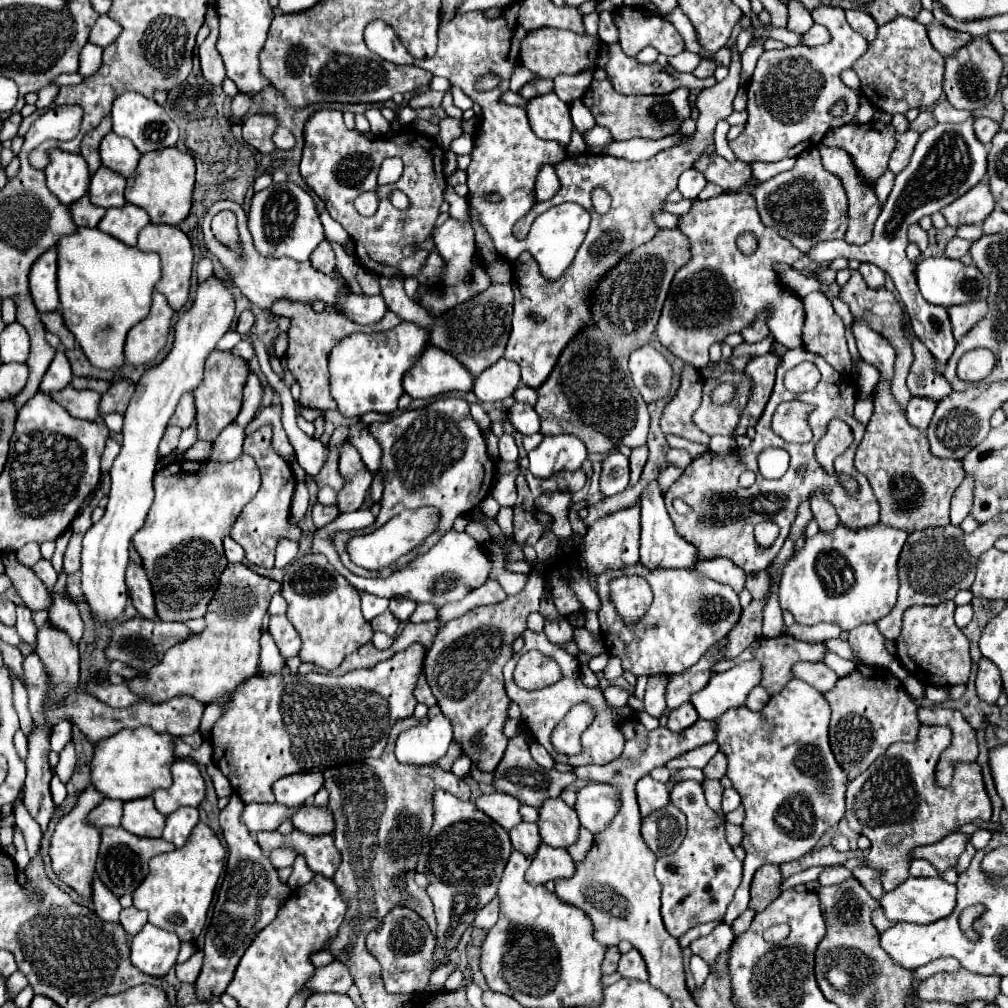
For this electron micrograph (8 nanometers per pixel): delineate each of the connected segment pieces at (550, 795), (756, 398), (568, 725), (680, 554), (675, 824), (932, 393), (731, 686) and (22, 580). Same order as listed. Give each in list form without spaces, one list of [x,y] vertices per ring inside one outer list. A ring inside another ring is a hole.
[[[516,735],[508,741],[508,749],[498,765],[498,769],[494,771],[496,779],[494,779],[494,787],[508,793],[508,795],[514,795],[520,803],[526,803],[526,805],[532,805],[532,807],[542,807],[542,803],[546,799],[556,799],[560,797],[562,789],[566,789],[568,785],[572,785],[576,781],[576,775],[574,773],[560,773],[560,771],[552,771],[552,769],[544,769],[540,767],[532,755],[530,755],[530,749],[528,749],[528,743],[522,735]]]
[[[766,353],[766,355],[758,355],[752,357],[746,365],[746,375],[750,375],[754,379],[754,391],[752,397],[746,405],[746,409],[742,411],[740,423],[734,429],[734,437],[738,435],[746,435],[746,429],[750,425],[756,425],[774,387],[774,377],[776,377],[776,367],[780,363],[780,357],[776,357],[774,353]]]
[[[576,703],[552,731],[554,749],[564,755],[580,753],[580,735],[588,729],[592,717],[594,709],[590,703]]]
[[[652,481],[642,497],[642,535],[640,535],[640,559],[646,567],[686,567],[694,569],[698,563],[698,549],[688,543],[682,535],[678,535],[672,519],[668,517],[668,511],[664,507],[664,499],[660,495],[658,483]]]
[[[672,803],[642,821],[642,837],[656,857],[674,853],[686,835],[686,819]]]
[[[908,327],[906,331],[908,331],[908,339],[912,339],[912,349],[914,349],[914,363],[908,373],[910,395],[940,401],[952,391],[952,387],[940,373],[936,373],[936,363],[926,353],[928,349],[910,333]]]
[[[744,661],[724,673],[714,673],[704,691],[692,695],[700,719],[718,719],[732,707],[742,707],[748,693],[762,681],[762,663]]]
[[[14,553],[8,555],[10,557],[2,557],[6,575],[14,581],[14,589],[22,597],[24,605],[30,607],[30,611],[48,611],[52,607],[52,595],[46,585],[30,571],[30,567],[18,563],[16,557],[12,557]]]

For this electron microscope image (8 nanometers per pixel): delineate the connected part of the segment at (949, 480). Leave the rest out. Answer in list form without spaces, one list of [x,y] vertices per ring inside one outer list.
[[[854,319],[852,333],[854,333],[854,339],[856,339],[856,345],[858,345],[858,351],[860,351],[862,359],[866,363],[878,367],[880,373],[882,373],[882,379],[880,379],[878,389],[874,393],[874,413],[872,413],[868,425],[866,425],[866,435],[864,435],[862,443],[858,445],[858,451],[856,451],[856,469],[862,475],[866,475],[866,479],[868,479],[872,491],[874,491],[874,497],[880,505],[880,523],[902,529],[906,533],[924,531],[928,527],[946,527],[950,523],[950,517],[948,517],[950,499],[952,499],[954,491],[958,489],[958,485],[964,479],[964,473],[960,471],[960,461],[958,459],[952,461],[952,459],[932,457],[926,437],[920,431],[916,431],[914,427],[908,425],[904,411],[900,409],[900,405],[894,401],[894,397],[890,393],[888,379],[892,379],[892,367],[894,367],[894,359],[896,359],[892,345],[880,333],[872,331],[868,327],[868,323],[864,323],[864,321]]]

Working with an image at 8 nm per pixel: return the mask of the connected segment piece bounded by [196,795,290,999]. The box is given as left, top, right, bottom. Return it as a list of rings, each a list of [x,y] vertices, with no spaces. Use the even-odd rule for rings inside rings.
[[[232,795],[228,807],[220,811],[220,827],[228,843],[228,867],[218,891],[218,901],[214,905],[214,917],[206,931],[204,965],[196,981],[196,993],[200,999],[212,999],[224,993],[232,981],[232,971],[236,969],[236,963],[244,955],[248,943],[252,943],[256,933],[260,933],[276,917],[280,899],[290,895],[290,887],[278,879],[276,867],[264,855],[256,837],[242,823],[242,809],[244,801],[238,795]]]

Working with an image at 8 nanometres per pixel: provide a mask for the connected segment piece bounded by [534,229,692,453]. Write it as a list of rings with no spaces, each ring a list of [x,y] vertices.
[[[666,229],[650,243],[628,253],[618,267],[600,281],[592,309],[596,327],[584,329],[564,349],[548,383],[538,389],[540,399],[534,409],[540,415],[542,435],[576,435],[590,453],[612,451],[620,443],[634,449],[647,442],[650,415],[632,383],[628,357],[650,341],[674,273],[684,267],[690,257],[688,237],[684,237],[680,229]]]

